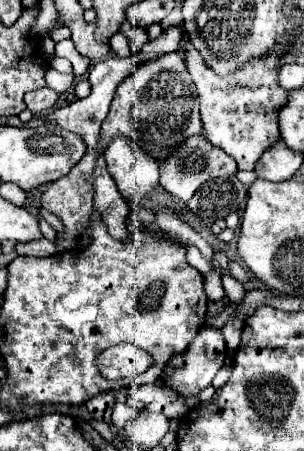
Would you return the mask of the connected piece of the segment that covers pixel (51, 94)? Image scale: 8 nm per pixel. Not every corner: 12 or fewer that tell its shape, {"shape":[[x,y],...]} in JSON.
{"shape":[[50,88],[30,90],[24,96],[32,114],[46,112],[58,94]]}

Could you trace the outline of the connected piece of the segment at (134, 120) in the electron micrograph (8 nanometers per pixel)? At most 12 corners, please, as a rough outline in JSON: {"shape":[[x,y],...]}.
{"shape":[[176,52],[116,88],[100,152],[124,134],[162,162],[202,132]]}

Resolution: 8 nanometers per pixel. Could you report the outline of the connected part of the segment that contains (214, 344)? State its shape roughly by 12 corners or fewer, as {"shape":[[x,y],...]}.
{"shape":[[200,330],[170,358],[166,386],[196,396],[222,368],[222,332]]}

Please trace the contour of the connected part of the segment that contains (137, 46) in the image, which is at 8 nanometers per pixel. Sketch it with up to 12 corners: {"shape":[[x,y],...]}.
{"shape":[[140,26],[124,30],[132,52],[148,42],[148,32]]}

